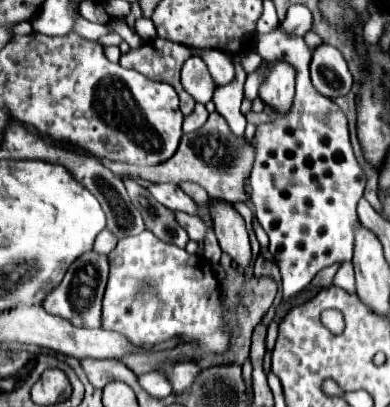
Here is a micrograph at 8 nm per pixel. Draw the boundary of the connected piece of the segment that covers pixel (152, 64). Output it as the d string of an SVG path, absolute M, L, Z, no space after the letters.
M156 38L152 42L146 42L138 50L130 50L128 54L122 54L120 66L132 68L150 80L170 84L180 96L180 110L184 114L190 114L196 102L180 84L180 68L188 58L190 58L190 50L186 46Z

